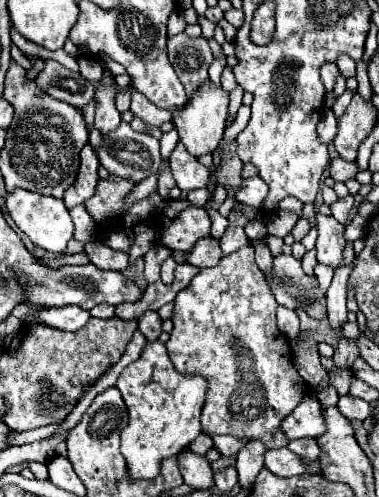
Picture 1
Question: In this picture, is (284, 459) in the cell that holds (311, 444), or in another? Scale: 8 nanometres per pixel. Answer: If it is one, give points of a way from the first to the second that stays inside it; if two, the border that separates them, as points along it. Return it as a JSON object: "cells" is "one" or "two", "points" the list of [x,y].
{"cells":"two","points":[[287,446],[291,451],[293,451],[293,453],[296,453],[302,459],[302,462],[306,464],[318,460]]}

